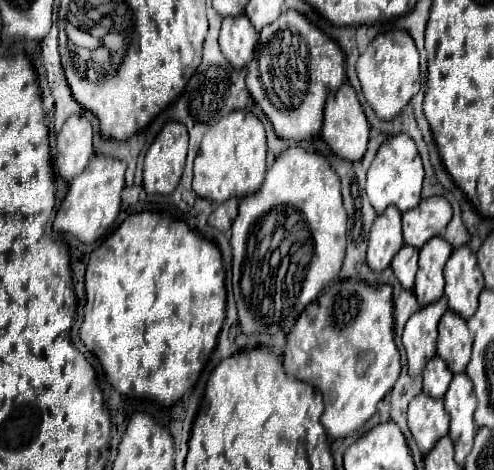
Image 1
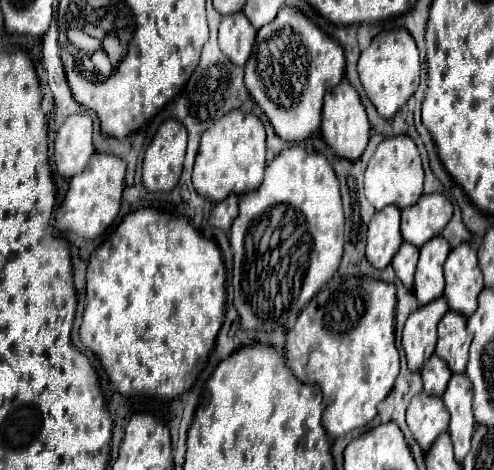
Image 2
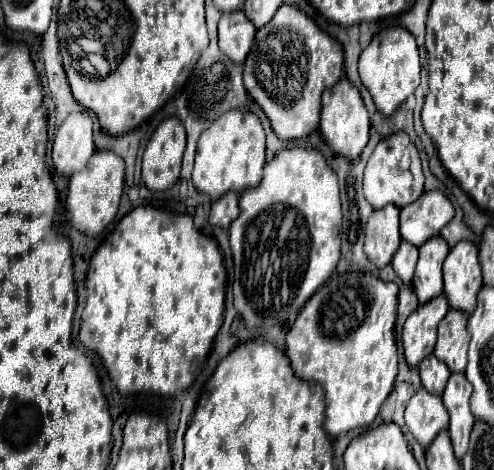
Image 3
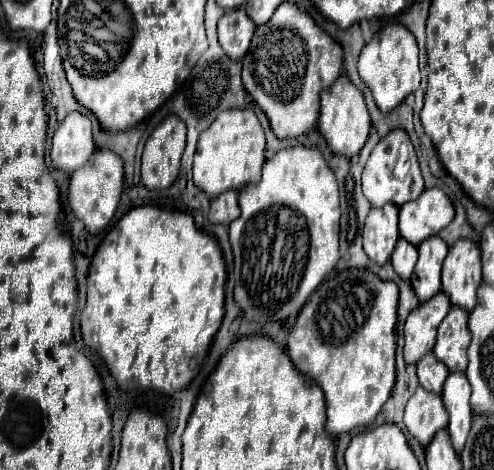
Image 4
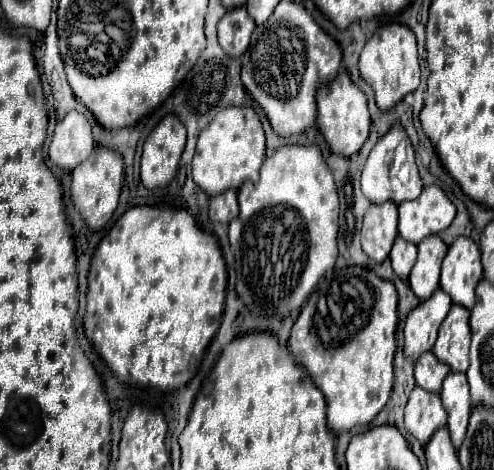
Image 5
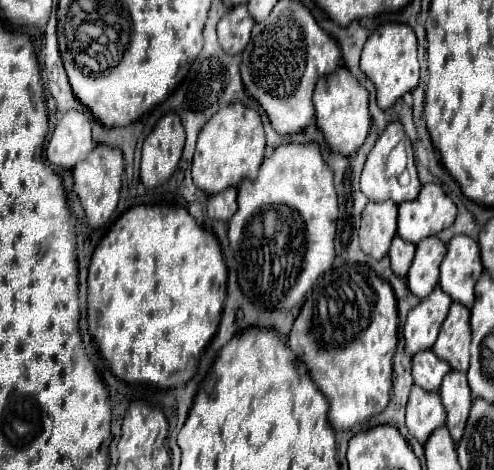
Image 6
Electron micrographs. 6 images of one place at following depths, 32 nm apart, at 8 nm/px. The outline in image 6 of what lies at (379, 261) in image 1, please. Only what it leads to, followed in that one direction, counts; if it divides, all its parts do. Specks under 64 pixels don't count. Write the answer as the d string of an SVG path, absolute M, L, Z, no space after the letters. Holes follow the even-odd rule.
M368 202L360 218L360 248L380 260L396 234L398 206L392 202Z

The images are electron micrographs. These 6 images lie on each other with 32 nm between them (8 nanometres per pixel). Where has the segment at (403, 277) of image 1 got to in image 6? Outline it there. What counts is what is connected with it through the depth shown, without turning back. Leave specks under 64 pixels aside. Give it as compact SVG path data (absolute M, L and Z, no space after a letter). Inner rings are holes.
M394 236L392 244L390 244L390 252L388 252L388 256L392 260L392 272L396 272L398 276L404 278L408 268L410 268L410 264L412 264L414 250L416 250L414 244L408 244L400 236Z

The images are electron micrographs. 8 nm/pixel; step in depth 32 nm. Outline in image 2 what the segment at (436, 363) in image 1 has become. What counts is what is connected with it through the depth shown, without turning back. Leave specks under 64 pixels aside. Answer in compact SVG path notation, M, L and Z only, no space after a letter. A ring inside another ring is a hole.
M430 356L424 362L420 374L422 374L422 382L424 382L424 392L434 394L434 396L444 394L444 390L448 386L448 380L452 376L450 368L438 356Z

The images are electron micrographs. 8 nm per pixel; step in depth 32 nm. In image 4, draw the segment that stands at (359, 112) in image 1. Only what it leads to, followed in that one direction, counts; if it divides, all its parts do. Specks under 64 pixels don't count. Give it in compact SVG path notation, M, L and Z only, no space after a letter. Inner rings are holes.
M342 74L330 88L320 92L318 130L326 138L330 150L334 148L334 154L342 154L346 158L356 156L366 144L368 132L370 132L370 114L364 102L364 94L350 82L346 74Z

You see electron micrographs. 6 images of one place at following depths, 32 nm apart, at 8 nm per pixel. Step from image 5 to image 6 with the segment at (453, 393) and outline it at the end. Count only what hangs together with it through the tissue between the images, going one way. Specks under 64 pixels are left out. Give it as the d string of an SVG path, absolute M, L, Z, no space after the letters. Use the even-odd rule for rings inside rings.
M450 370L442 380L440 396L442 396L442 404L448 412L446 426L452 434L452 440L458 442L462 436L462 430L464 430L464 424L468 420L470 404L472 404L472 392L468 388L466 374Z

